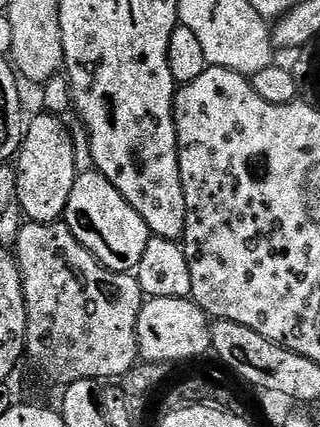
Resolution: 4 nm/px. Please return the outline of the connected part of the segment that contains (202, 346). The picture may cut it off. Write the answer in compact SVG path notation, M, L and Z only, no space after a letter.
M149 298L141 305L137 323L137 351L142 361L172 365L173 360L193 360L210 351L210 317L192 299Z

